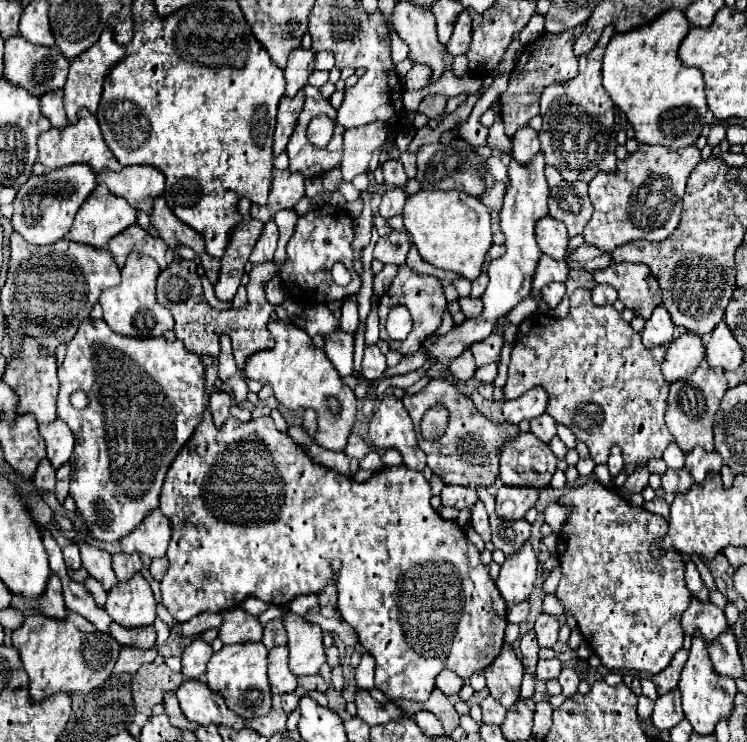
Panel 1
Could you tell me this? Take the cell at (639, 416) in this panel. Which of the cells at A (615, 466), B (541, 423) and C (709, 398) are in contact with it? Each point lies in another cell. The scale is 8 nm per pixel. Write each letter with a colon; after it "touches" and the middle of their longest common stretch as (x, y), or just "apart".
A: touches (620, 452)
B: touches (551, 417)
C: touches (664, 415)

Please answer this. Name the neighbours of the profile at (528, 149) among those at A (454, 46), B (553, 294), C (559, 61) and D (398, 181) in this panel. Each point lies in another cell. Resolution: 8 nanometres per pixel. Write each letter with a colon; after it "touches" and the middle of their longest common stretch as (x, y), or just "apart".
A: apart
B: apart
C: touches (518, 130)
D: apart

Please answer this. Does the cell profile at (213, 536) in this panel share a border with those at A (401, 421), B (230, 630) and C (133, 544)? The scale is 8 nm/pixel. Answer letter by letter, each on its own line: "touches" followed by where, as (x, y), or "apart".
A: touches (412, 469)
B: touches (230, 609)
C: touches (170, 528)

